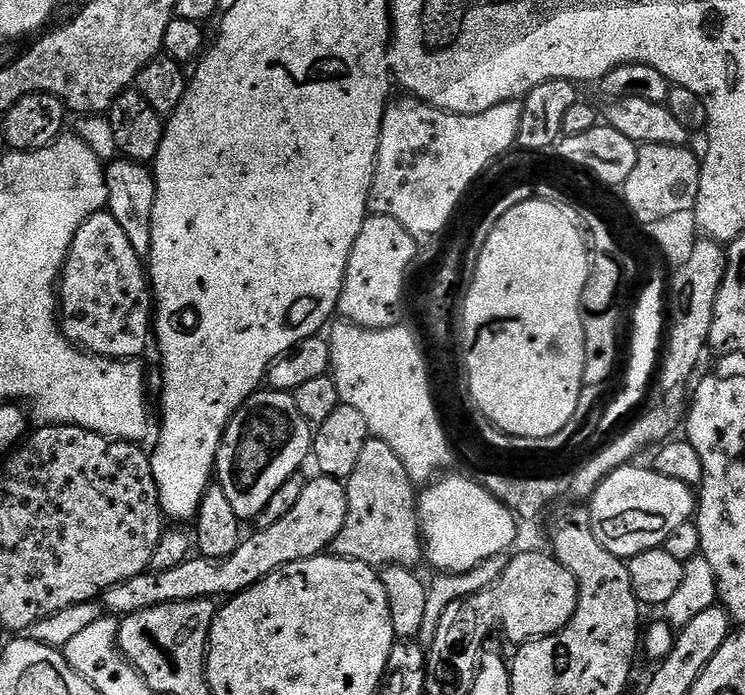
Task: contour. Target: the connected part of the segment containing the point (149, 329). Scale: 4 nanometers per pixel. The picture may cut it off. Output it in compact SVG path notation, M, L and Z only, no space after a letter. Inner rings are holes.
M108 210L95 212L74 234L74 242L68 251L68 261L58 285L58 319L64 337L77 348L104 356L108 360L134 360L143 357L148 340L154 336L154 297L145 261L126 238L125 231Z

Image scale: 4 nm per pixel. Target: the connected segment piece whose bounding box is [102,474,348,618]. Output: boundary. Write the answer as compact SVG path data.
M313 476L309 484L301 487L301 497L292 510L280 521L267 525L263 529L265 532L249 540L248 537L241 539L238 550L232 556L220 559L189 558L182 566L174 566L174 570L146 571L105 592L102 597L103 611L109 616L123 618L163 604L207 600L216 596L231 598L259 584L279 568L327 553L348 517L348 490L332 476Z

